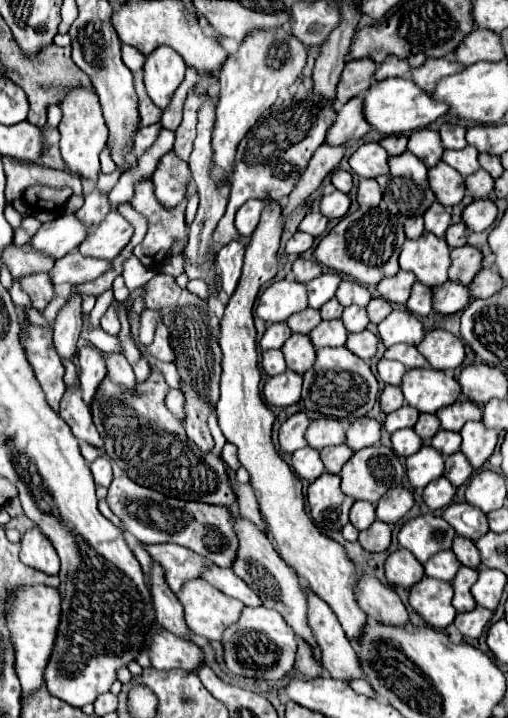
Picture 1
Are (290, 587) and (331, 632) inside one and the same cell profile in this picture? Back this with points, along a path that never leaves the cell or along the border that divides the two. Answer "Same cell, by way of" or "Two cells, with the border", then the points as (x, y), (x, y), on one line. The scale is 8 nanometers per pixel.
Two cells, with the border (306, 589), (308, 596), (308, 621), (313, 629), (314, 637), (317, 639), (317, 644), (321, 648), (322, 663)

